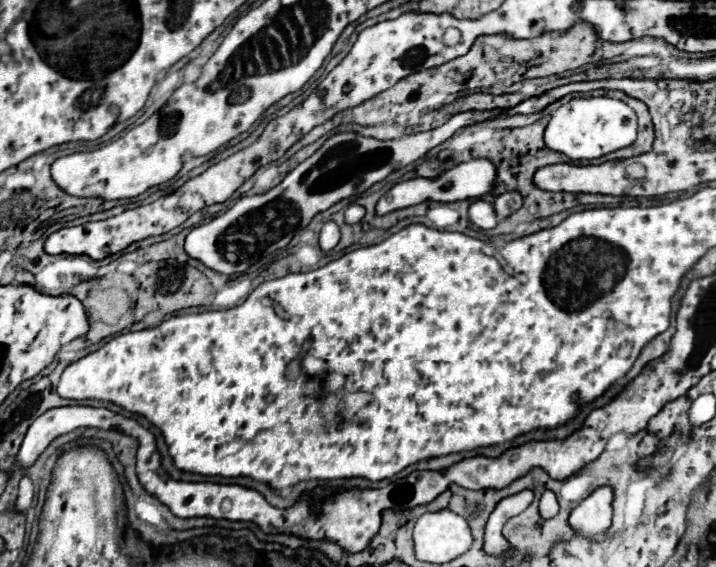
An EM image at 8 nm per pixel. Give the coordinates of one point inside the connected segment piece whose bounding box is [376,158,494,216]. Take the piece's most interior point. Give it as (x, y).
(473, 179)

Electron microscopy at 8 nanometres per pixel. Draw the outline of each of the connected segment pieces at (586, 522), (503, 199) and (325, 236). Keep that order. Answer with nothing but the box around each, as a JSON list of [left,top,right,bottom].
[[570,486,612,534],[493,191,523,221],[320,222,340,252]]

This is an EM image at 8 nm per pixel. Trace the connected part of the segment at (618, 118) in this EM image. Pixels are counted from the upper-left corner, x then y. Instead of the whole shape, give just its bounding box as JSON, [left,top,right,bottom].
[544,96,636,160]

